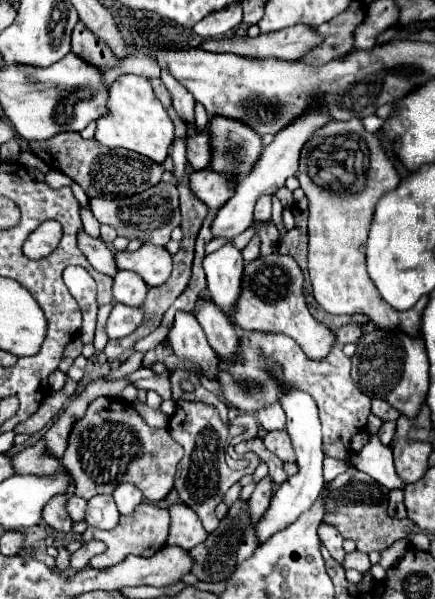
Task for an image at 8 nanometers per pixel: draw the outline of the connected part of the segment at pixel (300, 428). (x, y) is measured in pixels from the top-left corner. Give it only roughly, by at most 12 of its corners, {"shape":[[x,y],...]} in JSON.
{"shape":[[280,383],[286,431],[300,471],[278,485],[258,523],[264,543],[312,507],[324,487],[316,401]]}

